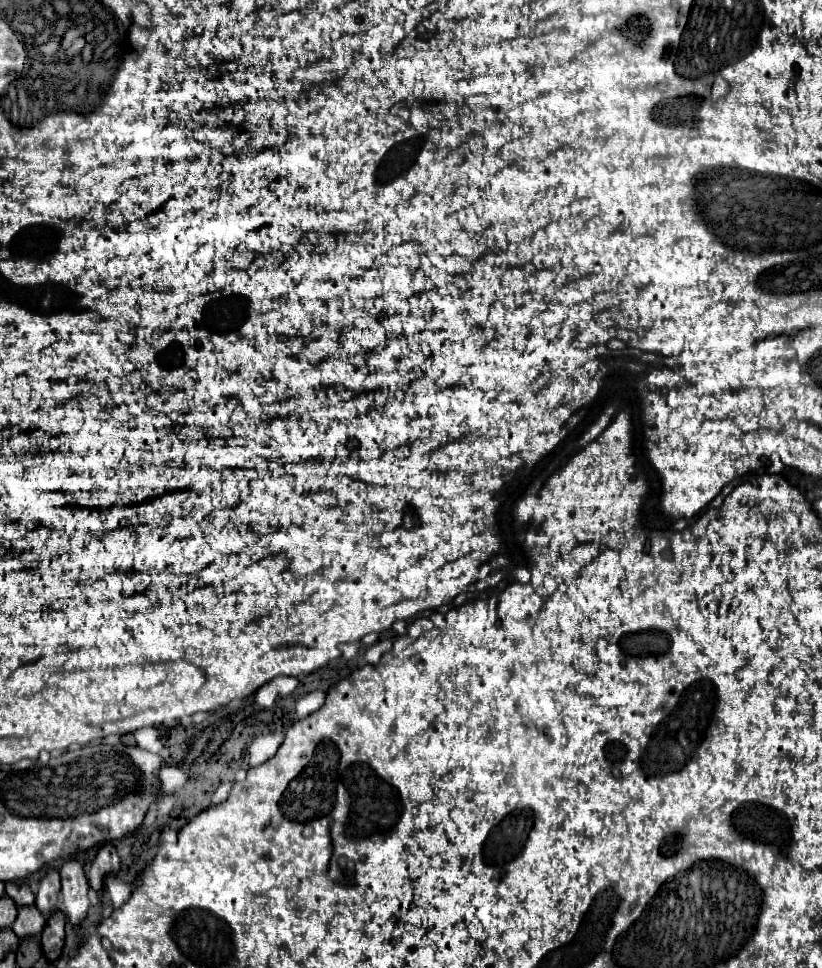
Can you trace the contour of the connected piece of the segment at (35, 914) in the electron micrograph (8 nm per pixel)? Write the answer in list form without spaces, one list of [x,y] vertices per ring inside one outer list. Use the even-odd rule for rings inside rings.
[[[34,906],[32,908],[18,908],[18,918],[12,924],[12,930],[18,938],[40,936],[44,924],[46,924],[46,918]]]

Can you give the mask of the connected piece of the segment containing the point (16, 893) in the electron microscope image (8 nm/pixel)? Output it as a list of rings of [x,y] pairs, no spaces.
[[[6,884],[6,896],[14,900],[16,906],[32,906],[34,894],[26,884]]]

